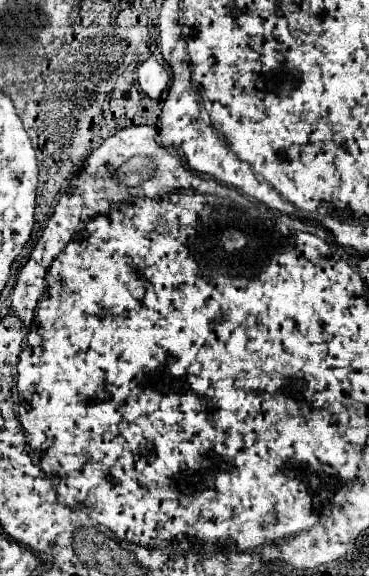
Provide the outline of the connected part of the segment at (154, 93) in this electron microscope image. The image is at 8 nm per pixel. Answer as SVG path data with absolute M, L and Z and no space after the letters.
M155 56L147 58L147 60L139 66L137 76L139 76L137 82L139 82L141 90L143 90L149 98L159 98L161 92L167 88L169 80L171 80L167 68L165 68L161 62L157 62Z

